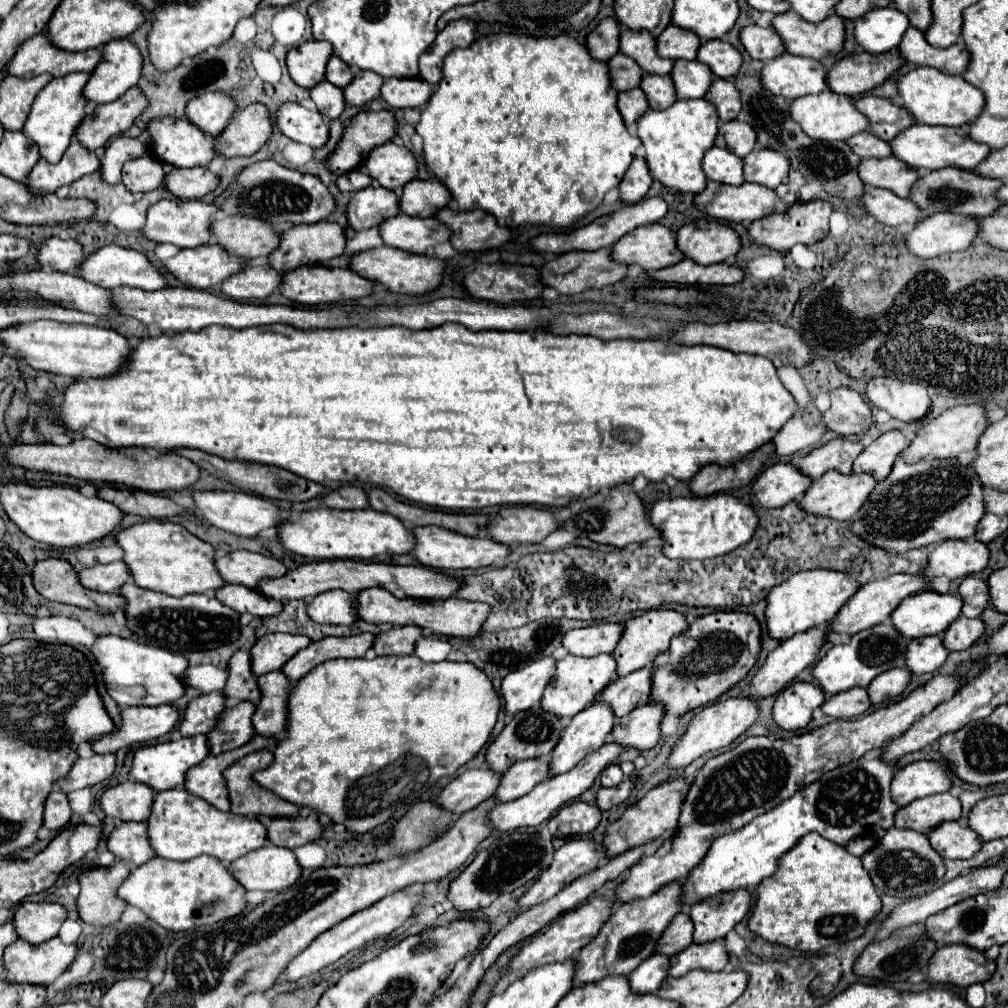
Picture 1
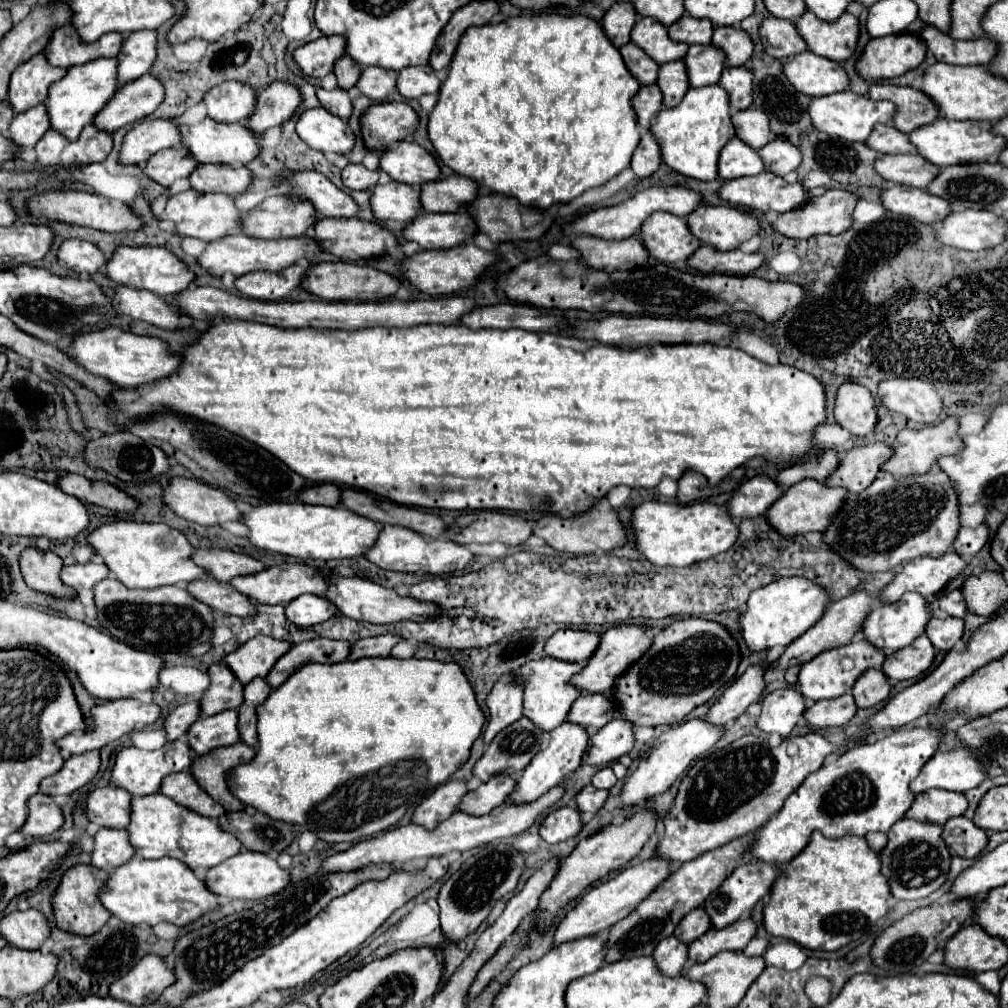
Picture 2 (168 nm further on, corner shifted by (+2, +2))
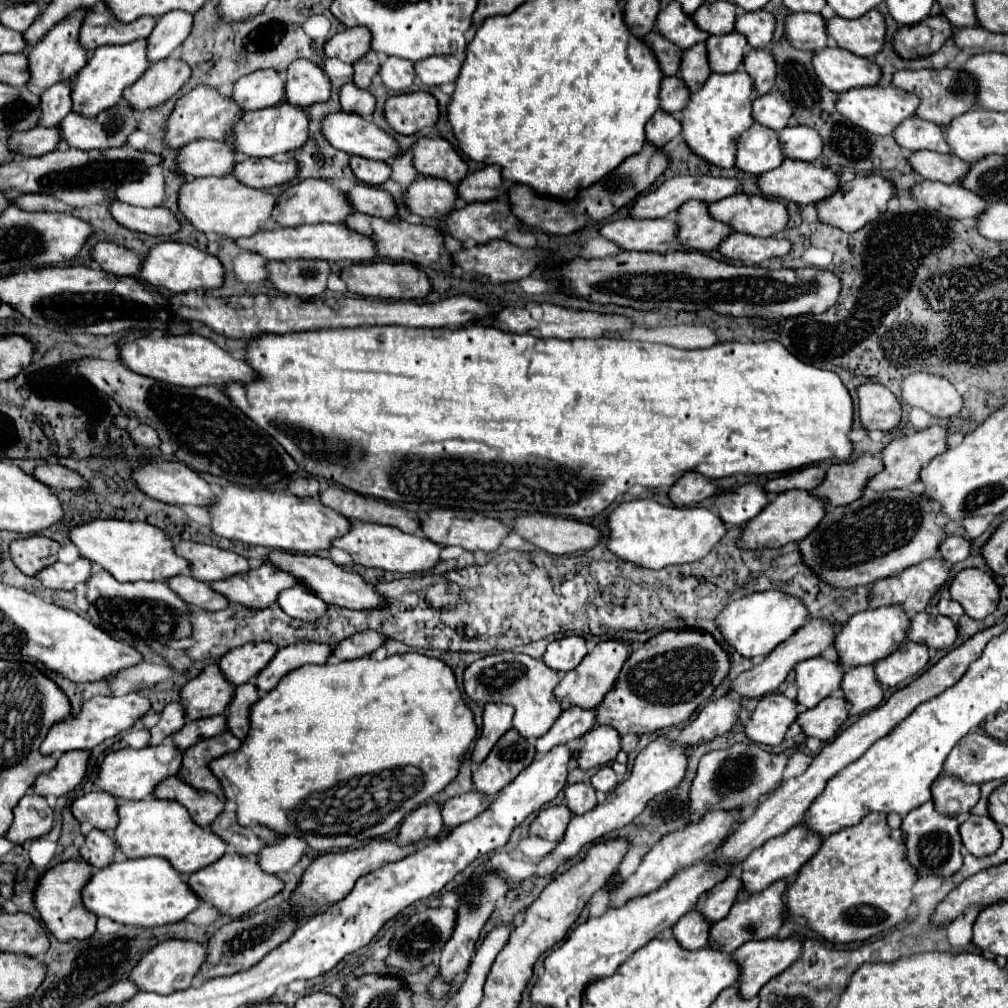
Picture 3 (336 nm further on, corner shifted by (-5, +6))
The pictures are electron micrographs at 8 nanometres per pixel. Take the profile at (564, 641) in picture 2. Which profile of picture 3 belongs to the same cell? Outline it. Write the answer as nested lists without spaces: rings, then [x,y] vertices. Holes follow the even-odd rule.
[[[568,636],[562,640],[554,640],[548,644],[546,654],[542,656],[542,662],[550,666],[552,670],[564,674],[568,670],[574,670],[582,658],[586,656],[586,642],[580,636]]]

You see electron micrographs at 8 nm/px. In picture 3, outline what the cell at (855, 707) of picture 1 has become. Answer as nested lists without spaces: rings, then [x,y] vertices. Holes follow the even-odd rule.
[[[828,696],[818,706],[800,712],[796,722],[800,724],[806,736],[814,736],[822,742],[830,742],[838,734],[846,718],[848,718],[846,700],[842,700],[842,696]]]

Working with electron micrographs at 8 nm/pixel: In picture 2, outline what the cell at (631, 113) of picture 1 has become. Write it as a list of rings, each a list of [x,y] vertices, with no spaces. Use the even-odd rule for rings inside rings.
[[[657,84],[641,86],[639,92],[631,98],[635,116],[637,116],[637,124],[641,128],[647,130],[651,126],[651,120],[661,110],[661,100],[663,100],[663,94],[661,94],[661,90],[659,90]]]

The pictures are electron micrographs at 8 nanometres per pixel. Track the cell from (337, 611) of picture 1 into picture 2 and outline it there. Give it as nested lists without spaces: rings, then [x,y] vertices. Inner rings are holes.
[[[303,594],[287,604],[285,614],[297,626],[313,626],[313,624],[325,622],[327,618],[335,618],[335,614],[339,614],[339,610],[325,596]]]

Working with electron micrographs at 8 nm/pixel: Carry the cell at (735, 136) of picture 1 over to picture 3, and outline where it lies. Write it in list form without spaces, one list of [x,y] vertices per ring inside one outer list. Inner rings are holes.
[[[768,92],[754,100],[754,120],[772,130],[782,130],[792,116],[790,104],[782,94]]]

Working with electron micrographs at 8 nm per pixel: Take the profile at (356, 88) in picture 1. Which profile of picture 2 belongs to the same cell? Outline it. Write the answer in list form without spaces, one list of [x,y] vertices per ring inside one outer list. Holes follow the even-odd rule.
[[[363,68],[357,88],[363,96],[381,102],[391,90],[395,90],[395,78],[397,72],[385,70],[385,68]]]

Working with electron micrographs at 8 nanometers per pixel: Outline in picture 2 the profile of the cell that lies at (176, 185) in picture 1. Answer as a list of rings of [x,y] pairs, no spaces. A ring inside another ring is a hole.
[[[199,164],[195,174],[189,178],[191,188],[199,190],[201,194],[209,192],[223,192],[223,194],[239,194],[251,182],[251,172],[241,168],[231,168],[223,164]]]

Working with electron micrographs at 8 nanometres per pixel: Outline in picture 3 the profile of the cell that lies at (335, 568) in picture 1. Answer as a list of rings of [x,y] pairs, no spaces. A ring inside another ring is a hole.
[[[262,564],[256,570],[236,574],[218,582],[210,582],[212,590],[222,594],[232,604],[242,604],[246,608],[266,608],[276,602],[278,594],[290,586],[298,584],[290,574]]]

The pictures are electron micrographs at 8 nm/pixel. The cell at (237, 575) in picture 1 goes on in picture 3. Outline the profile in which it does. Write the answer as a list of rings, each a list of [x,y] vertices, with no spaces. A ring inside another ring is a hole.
[[[180,540],[174,544],[174,552],[190,562],[190,574],[202,582],[216,582],[248,570],[248,560],[216,546]]]

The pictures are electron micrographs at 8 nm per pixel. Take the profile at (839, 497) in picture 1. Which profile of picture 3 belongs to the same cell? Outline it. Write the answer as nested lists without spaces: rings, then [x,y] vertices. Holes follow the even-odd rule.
[[[806,490],[782,492],[772,502],[766,504],[766,510],[762,510],[758,518],[752,518],[750,522],[746,522],[746,526],[742,526],[738,544],[742,546],[742,550],[746,550],[746,548],[780,548],[786,546],[788,542],[800,542],[814,530],[814,526],[818,526],[824,514],[826,514],[824,502],[806,494]]]

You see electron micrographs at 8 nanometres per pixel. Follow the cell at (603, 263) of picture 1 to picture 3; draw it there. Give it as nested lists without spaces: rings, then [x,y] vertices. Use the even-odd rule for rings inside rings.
[[[620,218],[606,222],[600,228],[600,234],[616,242],[622,250],[640,250],[640,252],[668,252],[676,244],[676,220],[674,218]]]

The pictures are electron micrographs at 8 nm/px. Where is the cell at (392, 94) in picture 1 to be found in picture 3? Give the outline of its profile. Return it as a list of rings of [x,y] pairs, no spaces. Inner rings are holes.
[[[430,56],[414,64],[418,78],[426,86],[440,86],[446,82],[454,82],[460,74],[462,62],[458,62],[454,56]]]

